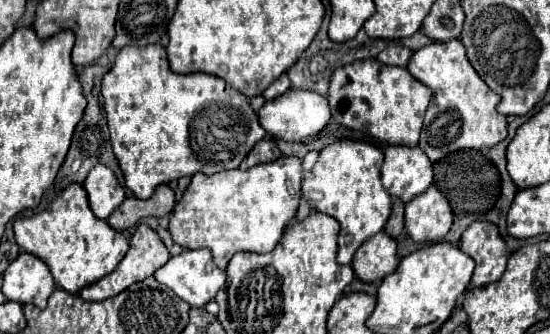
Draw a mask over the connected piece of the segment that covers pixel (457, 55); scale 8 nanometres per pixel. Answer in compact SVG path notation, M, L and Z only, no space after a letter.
M458 39L448 43L428 43L414 51L408 67L410 75L432 89L432 101L424 115L420 147L430 161L440 161L460 149L490 149L508 135L506 117L496 111L500 95L494 93L466 59L466 49Z

